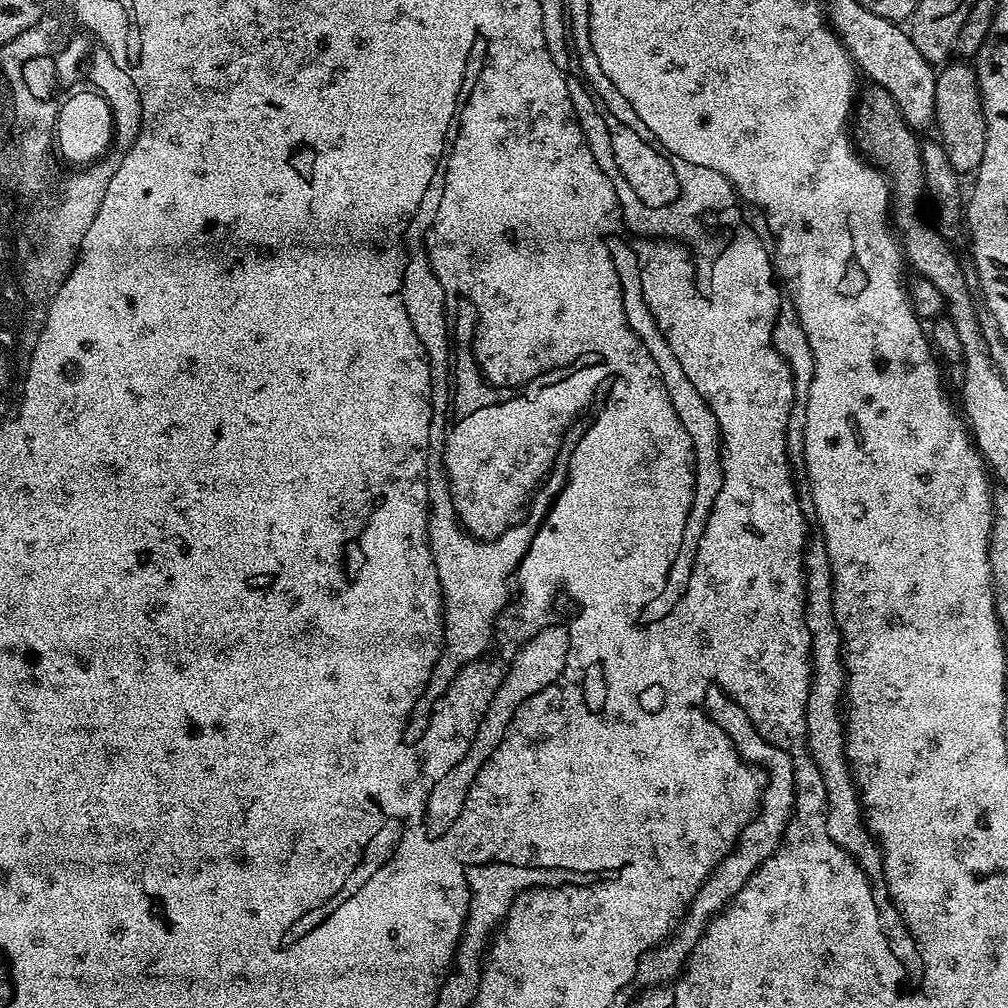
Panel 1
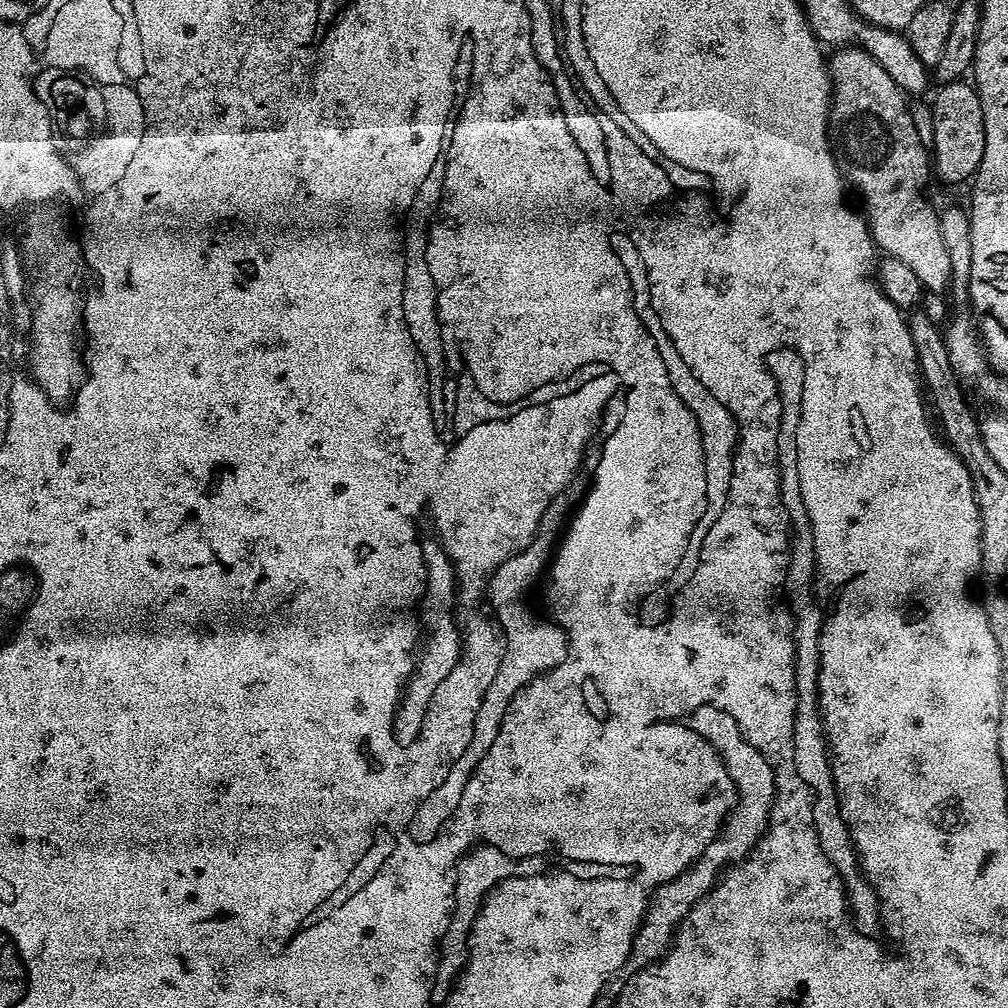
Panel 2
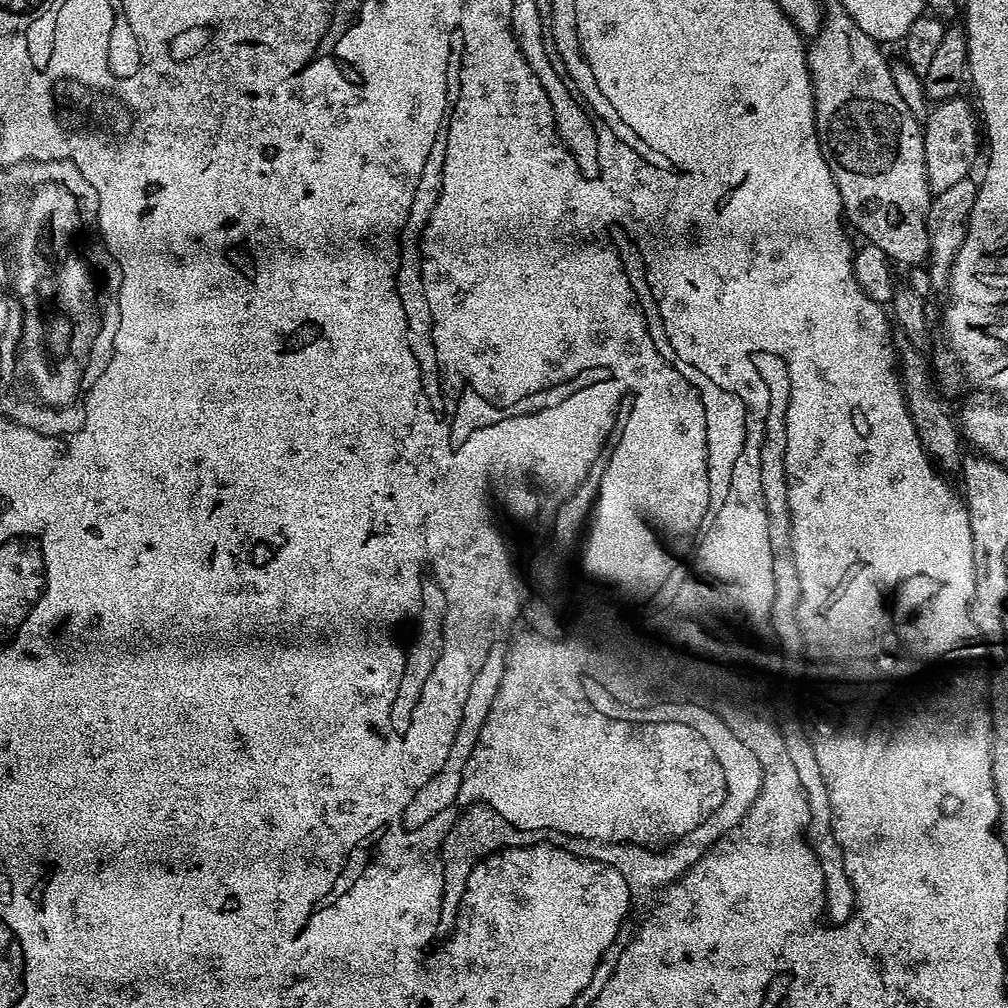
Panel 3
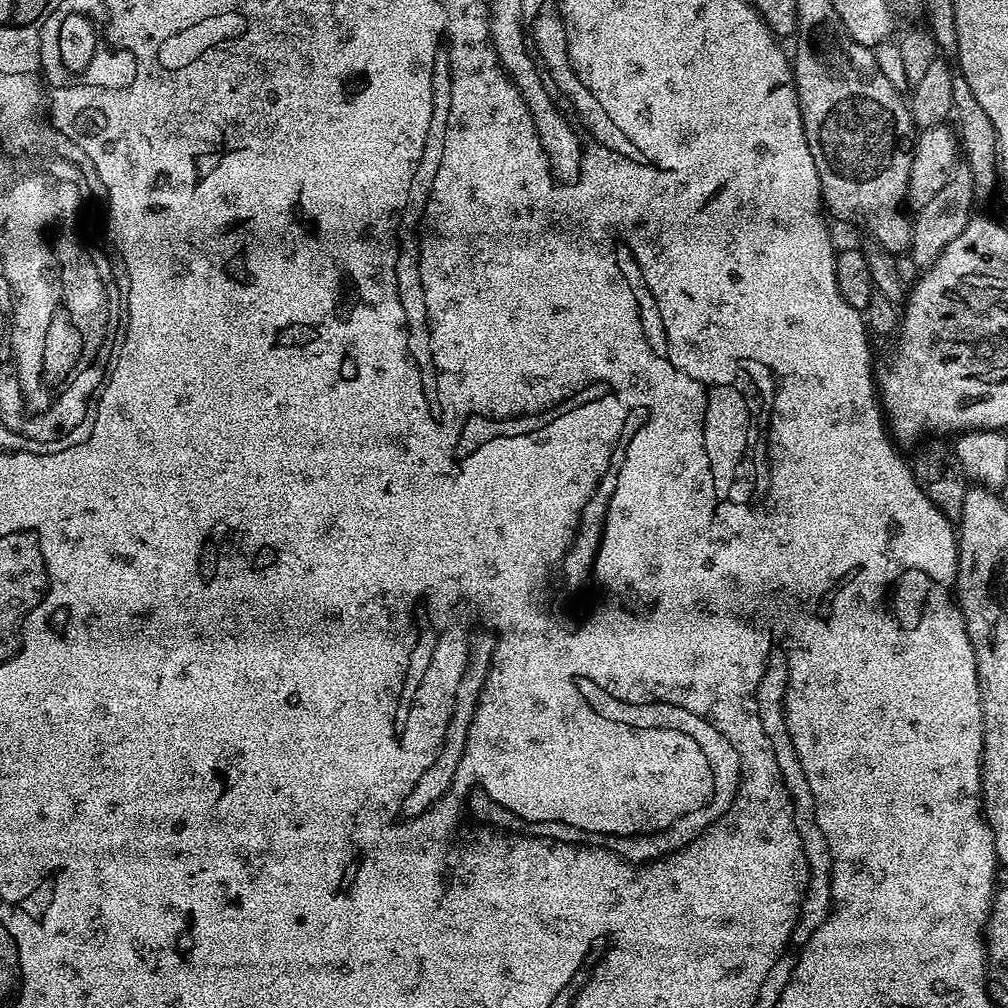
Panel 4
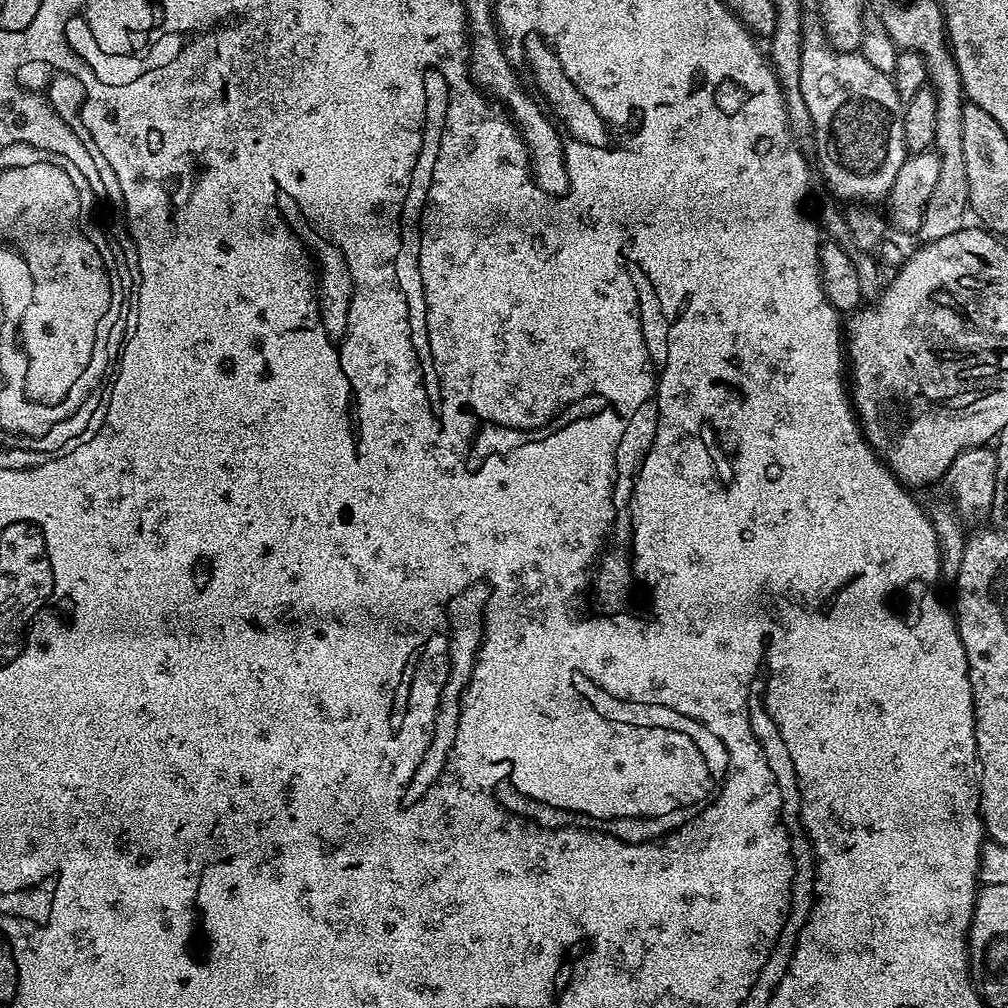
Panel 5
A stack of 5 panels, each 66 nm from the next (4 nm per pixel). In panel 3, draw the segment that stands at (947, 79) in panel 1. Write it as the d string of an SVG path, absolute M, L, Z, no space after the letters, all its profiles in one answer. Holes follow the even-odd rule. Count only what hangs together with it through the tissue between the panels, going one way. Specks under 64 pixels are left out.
M959 95L951 96L949 100L939 101L931 109L928 120L922 124L926 174L928 186L933 193L947 190L949 186L954 186L954 182L969 179L971 172L968 171L976 160L976 147L979 144L981 147L982 144L981 137L978 135L977 115L974 113L973 105L971 103L968 105L964 99L963 95Z

